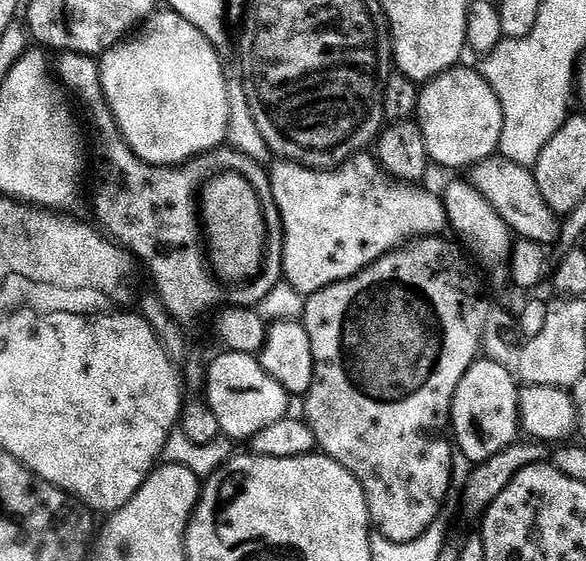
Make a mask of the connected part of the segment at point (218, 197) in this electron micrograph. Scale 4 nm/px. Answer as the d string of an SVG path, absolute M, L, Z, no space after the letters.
M237 173L217 175L201 193L200 213L213 273L221 279L230 280L244 280L254 275L260 268L264 254L266 218L252 184Z

